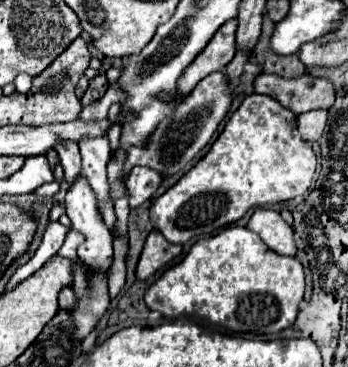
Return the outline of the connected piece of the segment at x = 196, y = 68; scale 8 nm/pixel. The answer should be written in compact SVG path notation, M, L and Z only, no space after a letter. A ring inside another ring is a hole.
M228 20L214 34L214 40L210 40L210 44L198 54L198 60L194 60L190 68L186 68L182 80L178 80L178 90L184 96L194 90L194 84L198 84L198 80L206 78L216 70L224 70L230 64L236 54L236 26L236 20Z

